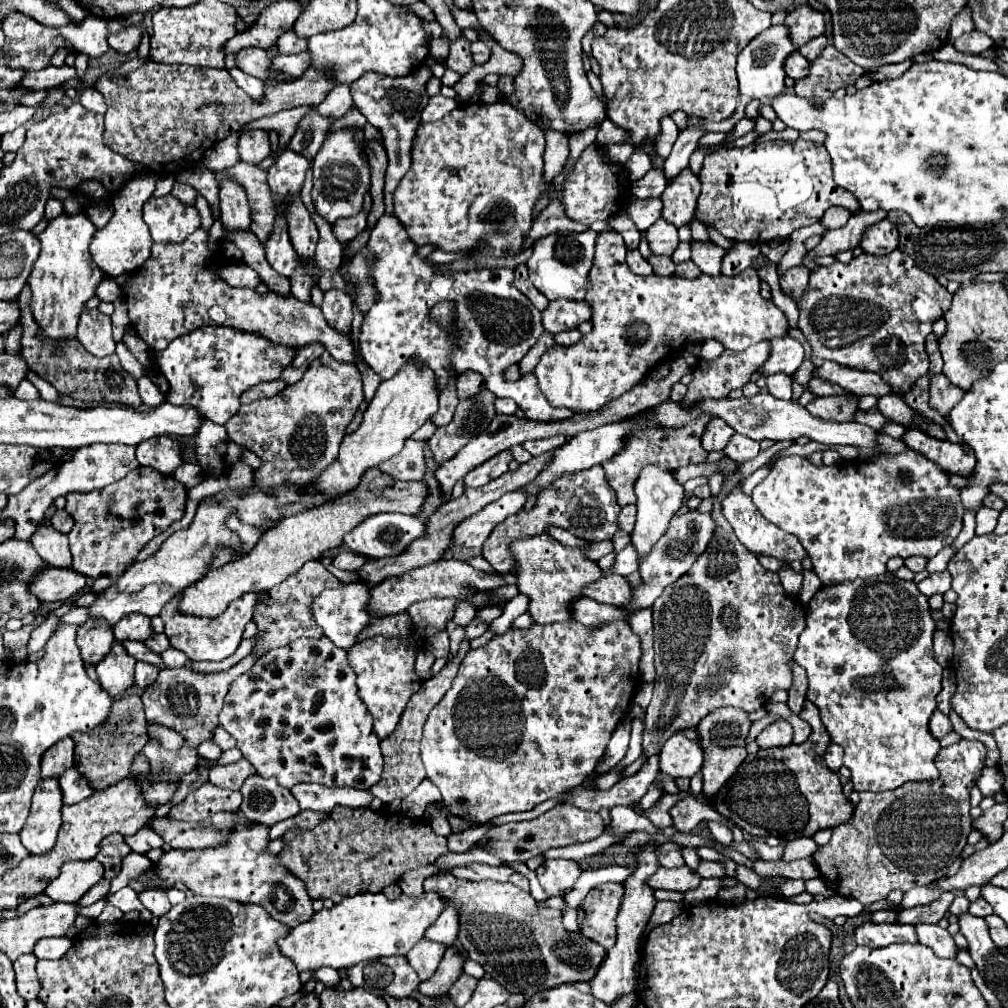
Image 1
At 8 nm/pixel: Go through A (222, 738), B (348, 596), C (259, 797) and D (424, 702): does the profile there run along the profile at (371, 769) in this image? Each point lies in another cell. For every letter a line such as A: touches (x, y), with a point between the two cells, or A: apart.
A: touches (229, 734)
B: touches (334, 644)
C: touches (275, 778)
D: touches (383, 765)

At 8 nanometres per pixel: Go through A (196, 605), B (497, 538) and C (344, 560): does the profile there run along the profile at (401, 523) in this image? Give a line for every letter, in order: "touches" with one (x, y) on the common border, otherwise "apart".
A: touches (371, 515)
B: apart
C: touches (355, 552)

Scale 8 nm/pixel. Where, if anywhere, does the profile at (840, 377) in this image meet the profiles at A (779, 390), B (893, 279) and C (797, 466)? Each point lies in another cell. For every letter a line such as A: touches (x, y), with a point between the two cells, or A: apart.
A: apart
B: touches (861, 370)
C: apart

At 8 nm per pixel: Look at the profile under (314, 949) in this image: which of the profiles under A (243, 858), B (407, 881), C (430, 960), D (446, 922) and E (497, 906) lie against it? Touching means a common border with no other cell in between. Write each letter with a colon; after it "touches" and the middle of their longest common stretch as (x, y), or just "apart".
A: touches (305, 921)
B: touches (413, 895)
C: touches (414, 945)
D: touches (434, 921)
E: touches (440, 895)

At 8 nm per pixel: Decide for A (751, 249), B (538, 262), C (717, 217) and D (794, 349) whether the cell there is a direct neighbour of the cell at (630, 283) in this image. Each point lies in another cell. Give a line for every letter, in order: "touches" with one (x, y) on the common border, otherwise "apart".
A: touches (735, 275)
B: touches (590, 266)
C: apart
D: touches (778, 337)

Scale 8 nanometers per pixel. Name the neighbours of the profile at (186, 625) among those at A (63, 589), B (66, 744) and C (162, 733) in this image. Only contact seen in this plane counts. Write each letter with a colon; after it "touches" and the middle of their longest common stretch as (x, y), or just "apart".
A: apart
B: apart
C: apart

